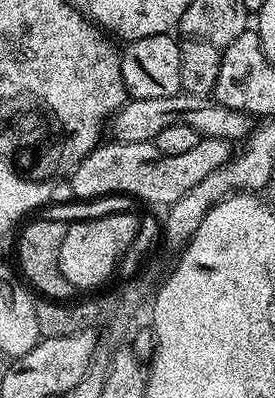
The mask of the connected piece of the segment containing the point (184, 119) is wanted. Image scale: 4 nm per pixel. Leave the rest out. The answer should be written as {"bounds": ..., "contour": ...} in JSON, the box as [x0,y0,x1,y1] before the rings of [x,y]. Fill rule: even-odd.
{"bounds":[109,94,253,144],"contour":[[[180,94],[169,98],[145,98],[144,100],[128,99],[115,111],[109,121],[109,132],[121,144],[141,142],[146,144],[154,141],[165,126],[188,124],[193,126],[204,137],[218,136],[228,142],[242,141],[253,128],[252,117],[237,110],[229,110],[225,106],[212,102],[207,98]]]}

